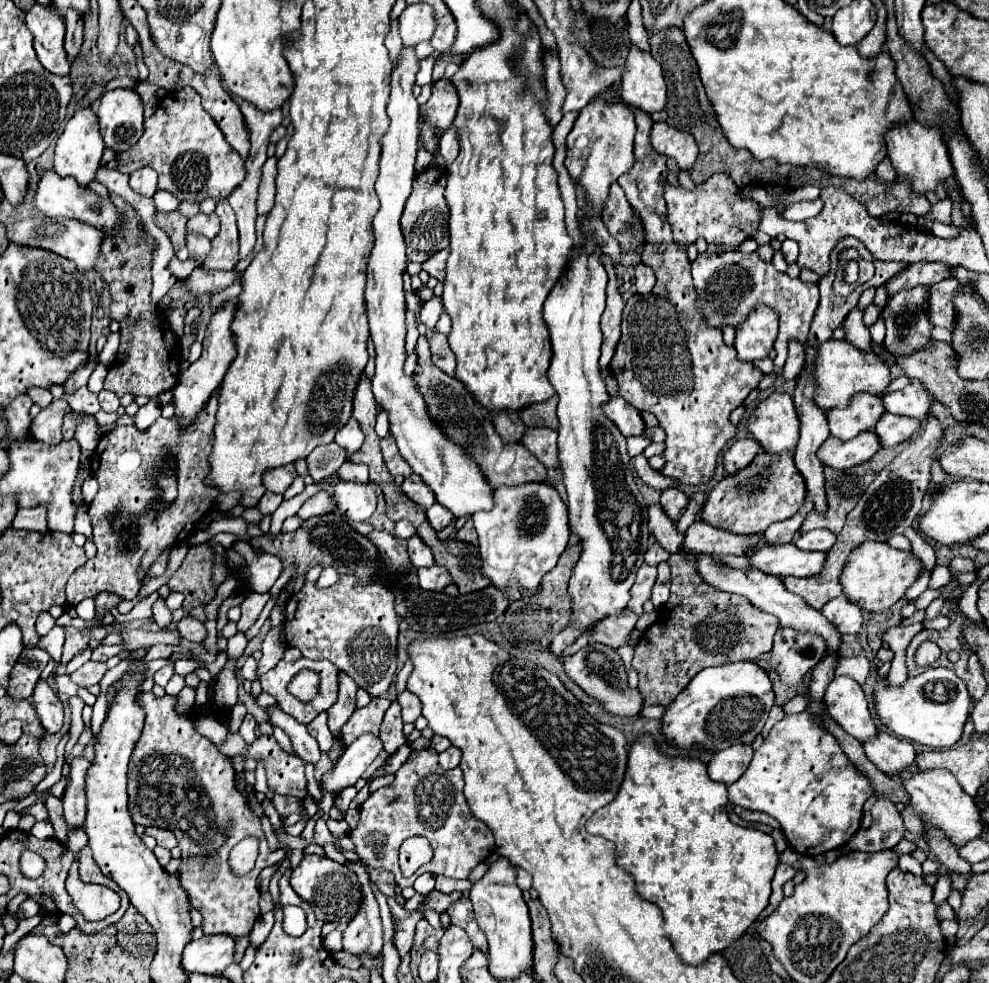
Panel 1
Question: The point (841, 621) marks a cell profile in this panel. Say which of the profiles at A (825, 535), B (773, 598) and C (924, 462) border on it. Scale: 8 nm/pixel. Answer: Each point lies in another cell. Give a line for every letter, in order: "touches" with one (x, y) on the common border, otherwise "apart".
A: apart
B: touches (831, 623)
C: touches (830, 600)

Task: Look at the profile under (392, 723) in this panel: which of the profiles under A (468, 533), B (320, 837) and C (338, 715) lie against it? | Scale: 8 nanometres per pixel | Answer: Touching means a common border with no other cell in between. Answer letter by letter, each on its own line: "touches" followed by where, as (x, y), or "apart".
A: apart
B: apart
C: apart

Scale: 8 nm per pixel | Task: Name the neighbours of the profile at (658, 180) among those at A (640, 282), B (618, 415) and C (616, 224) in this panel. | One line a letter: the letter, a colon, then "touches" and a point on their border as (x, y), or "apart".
A: touches (654, 276)
B: touches (629, 402)
C: touches (635, 213)

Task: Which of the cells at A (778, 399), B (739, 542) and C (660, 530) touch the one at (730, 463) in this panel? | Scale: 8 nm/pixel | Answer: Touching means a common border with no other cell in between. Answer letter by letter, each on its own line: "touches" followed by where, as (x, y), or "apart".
A: touches (758, 442)
B: apart
C: apart

